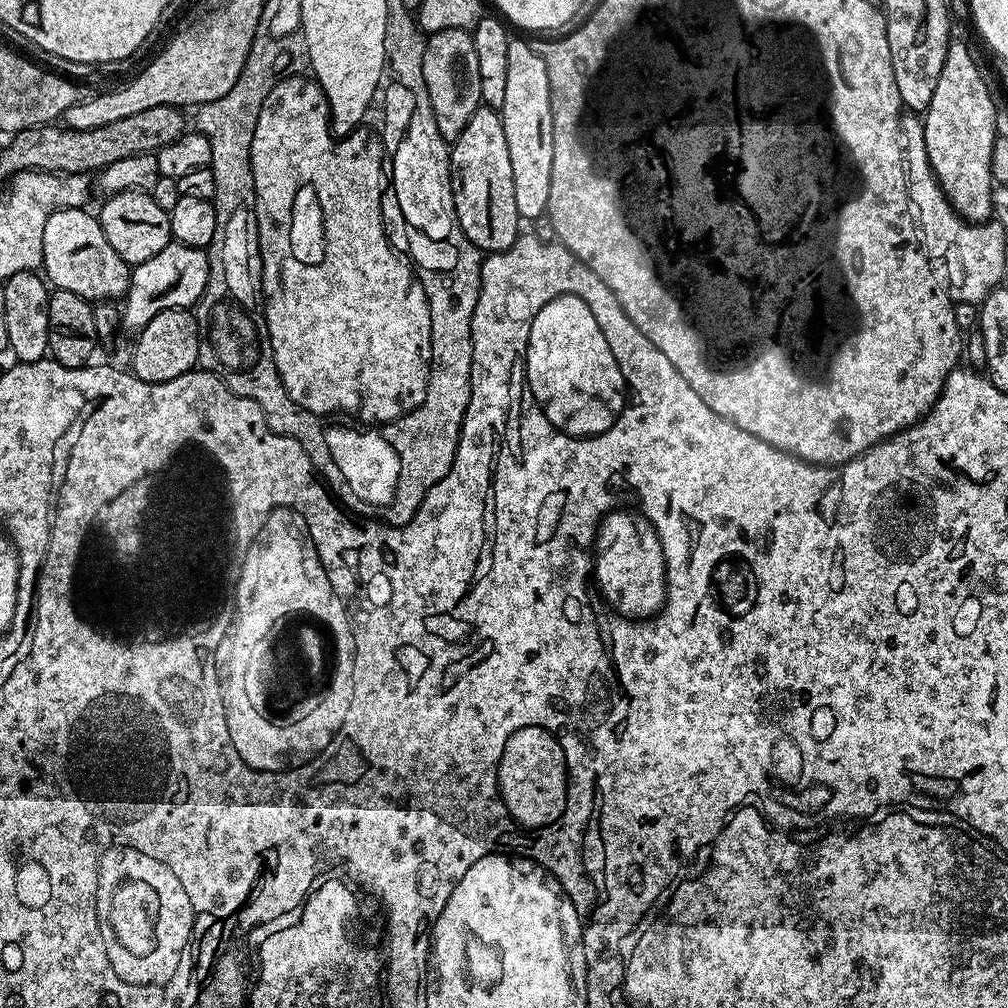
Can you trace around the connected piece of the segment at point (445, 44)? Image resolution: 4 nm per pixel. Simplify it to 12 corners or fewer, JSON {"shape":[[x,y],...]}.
{"shape":[[471,31],[431,33],[422,74],[445,141],[482,104]]}

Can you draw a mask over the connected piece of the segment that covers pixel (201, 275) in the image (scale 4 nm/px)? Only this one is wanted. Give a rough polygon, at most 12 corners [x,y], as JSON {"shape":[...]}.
{"shape":[[171,242],[135,265],[123,327],[191,309],[212,272],[202,248]]}

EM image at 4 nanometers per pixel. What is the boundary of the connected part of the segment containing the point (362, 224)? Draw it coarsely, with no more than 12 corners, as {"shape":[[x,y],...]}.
{"shape":[[286,75],[251,155],[288,404],[379,432],[436,365],[382,142]]}

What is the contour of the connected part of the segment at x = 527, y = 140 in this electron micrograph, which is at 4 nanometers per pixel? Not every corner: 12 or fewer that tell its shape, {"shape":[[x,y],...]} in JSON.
{"shape":[[509,39],[498,110],[521,221],[548,211],[554,166],[546,62]]}

